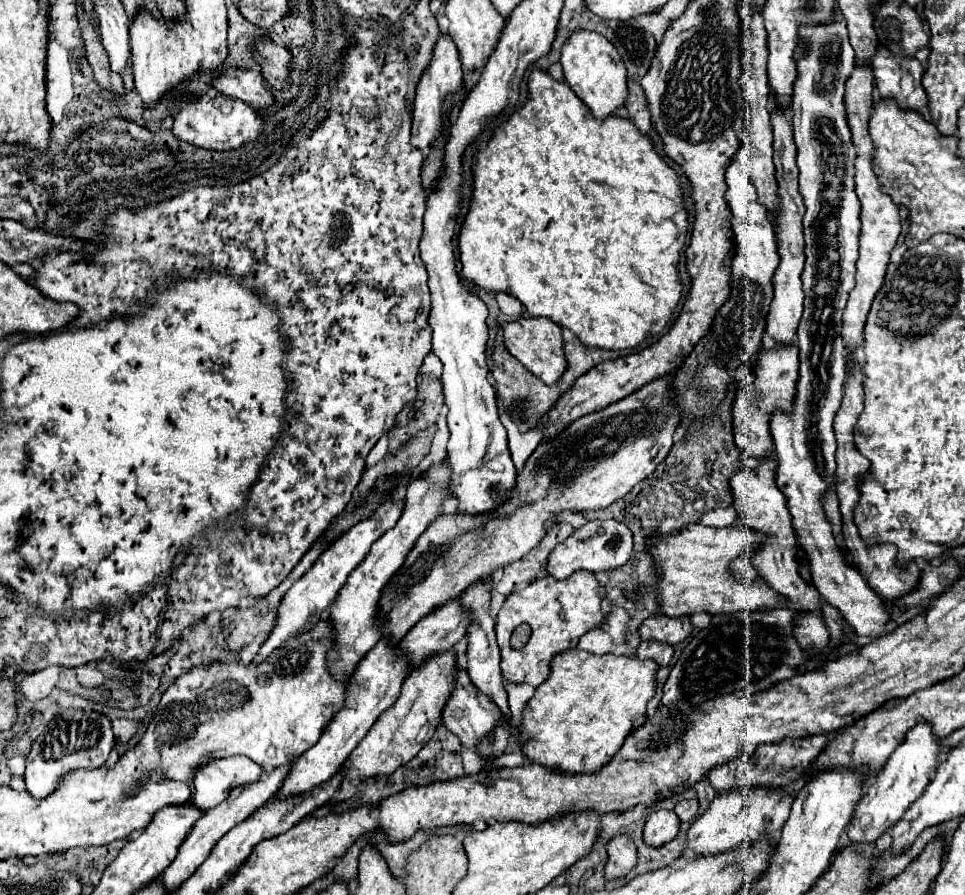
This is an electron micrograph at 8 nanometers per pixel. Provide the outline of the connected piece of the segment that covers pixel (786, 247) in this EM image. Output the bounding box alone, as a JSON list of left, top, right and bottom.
[767,107,805,345]

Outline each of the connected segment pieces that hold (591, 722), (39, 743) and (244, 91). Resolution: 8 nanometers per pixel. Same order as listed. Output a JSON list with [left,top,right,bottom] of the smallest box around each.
[[519,649,659,773],[25,709,115,799],[213,69,275,109]]

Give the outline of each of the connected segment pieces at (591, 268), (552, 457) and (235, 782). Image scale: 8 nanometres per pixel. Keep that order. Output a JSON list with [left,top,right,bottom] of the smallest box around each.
[[459,31,689,351],[381,377,679,641],[193,755,263,811]]

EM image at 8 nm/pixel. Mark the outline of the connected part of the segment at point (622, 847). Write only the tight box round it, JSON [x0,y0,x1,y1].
[605,835,639,879]

